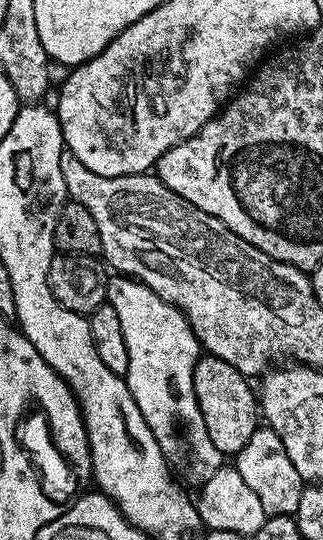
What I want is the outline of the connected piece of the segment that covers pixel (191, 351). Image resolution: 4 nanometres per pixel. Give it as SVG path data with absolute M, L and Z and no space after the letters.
M122 274L112 275L108 279L106 303L111 304L113 310L117 310L117 318L121 318L125 347L129 349L129 366L125 379L133 394L133 402L141 406L141 414L145 414L145 422L149 422L149 430L153 430L161 450L176 469L184 468L187 471L189 479L202 482L213 478L213 474L217 474L217 470L224 467L225 456L213 446L205 422L202 421L197 398L194 396L193 372L195 364L201 357L201 345L193 334L189 322L178 308L166 304L147 285Z

